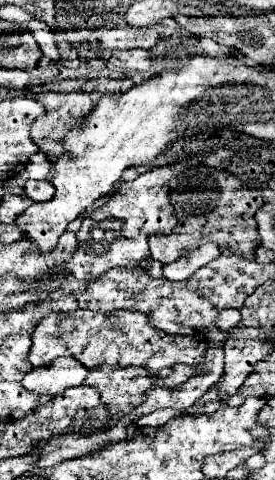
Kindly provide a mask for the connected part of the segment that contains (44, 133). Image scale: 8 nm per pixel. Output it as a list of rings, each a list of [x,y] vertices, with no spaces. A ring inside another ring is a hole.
[[[45,92],[35,94],[33,98],[43,104],[45,114],[33,122],[31,136],[39,144],[41,152],[45,152],[47,156],[51,154],[59,156],[63,154],[61,140],[67,128],[83,122],[83,118],[93,108],[91,96],[87,92],[69,92],[69,94]]]

